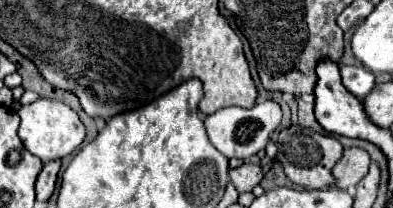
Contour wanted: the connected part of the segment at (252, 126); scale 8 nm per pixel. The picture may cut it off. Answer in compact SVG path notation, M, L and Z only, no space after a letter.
M263 100L263 102L257 102L253 108L237 108L237 106L221 108L215 114L205 118L205 128L207 128L211 144L221 154L225 154L227 158L247 160L259 154L261 150L265 150L265 146L273 138L273 132L277 132L281 126L281 116L283 116L281 106L277 102Z

